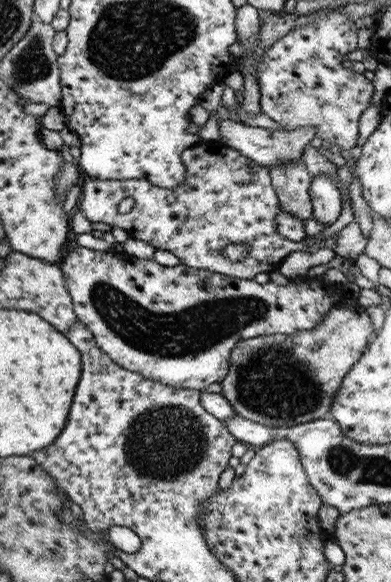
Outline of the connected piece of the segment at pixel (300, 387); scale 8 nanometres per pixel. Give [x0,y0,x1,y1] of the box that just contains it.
[219,306,374,427]

